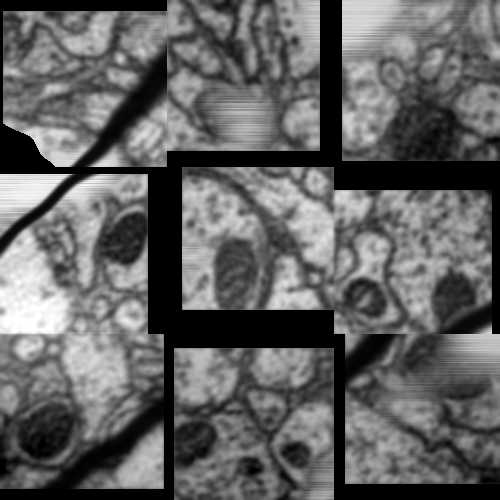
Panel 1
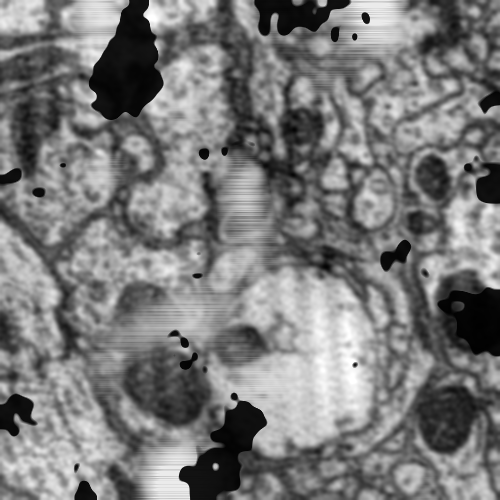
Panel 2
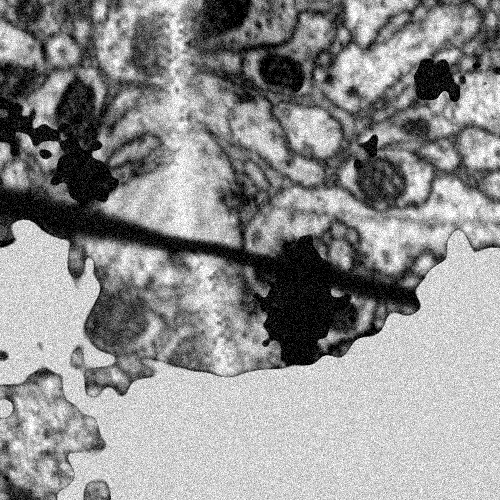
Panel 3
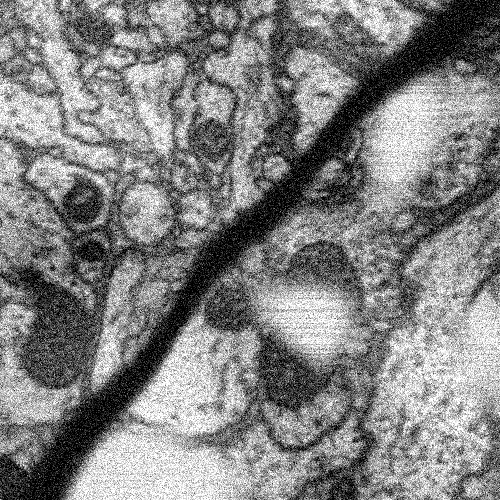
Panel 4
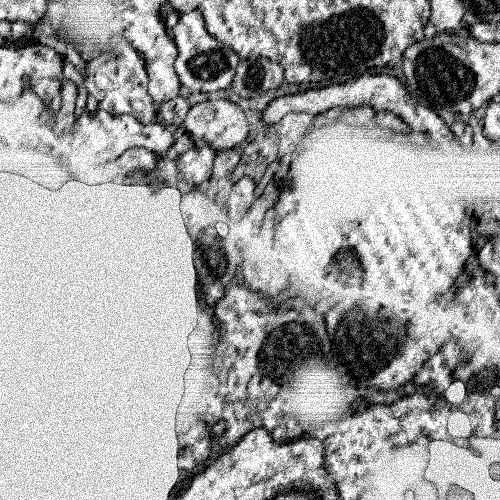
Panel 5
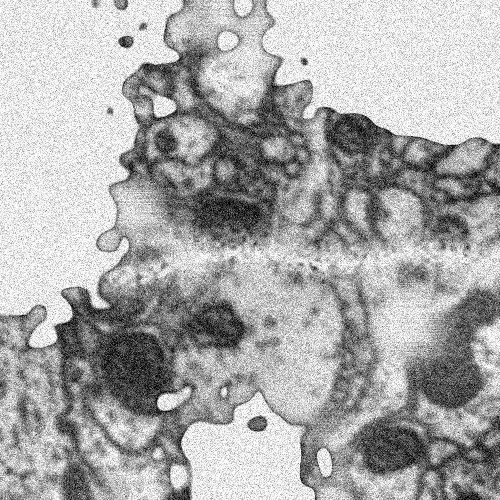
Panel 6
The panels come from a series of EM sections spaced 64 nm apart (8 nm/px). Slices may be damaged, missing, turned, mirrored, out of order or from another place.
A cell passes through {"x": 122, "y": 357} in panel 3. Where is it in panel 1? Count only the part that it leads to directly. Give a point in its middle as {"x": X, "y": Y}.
{"x": 389, "y": 378}

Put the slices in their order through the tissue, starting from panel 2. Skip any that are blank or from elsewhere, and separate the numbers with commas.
2, 5, 4, 6, 1, 3

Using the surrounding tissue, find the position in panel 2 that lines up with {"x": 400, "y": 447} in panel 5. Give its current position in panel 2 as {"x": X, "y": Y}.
{"x": 67, "y": 432}

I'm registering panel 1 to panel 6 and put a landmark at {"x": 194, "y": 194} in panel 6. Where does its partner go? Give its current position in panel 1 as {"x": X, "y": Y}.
{"x": 9, "y": 438}

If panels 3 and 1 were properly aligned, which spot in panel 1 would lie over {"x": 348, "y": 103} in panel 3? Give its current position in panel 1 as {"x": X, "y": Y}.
{"x": 298, "y": 72}

